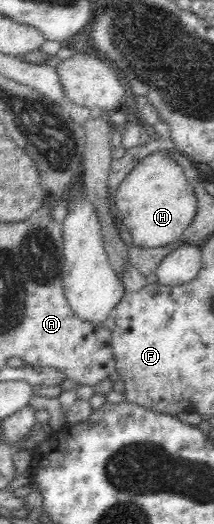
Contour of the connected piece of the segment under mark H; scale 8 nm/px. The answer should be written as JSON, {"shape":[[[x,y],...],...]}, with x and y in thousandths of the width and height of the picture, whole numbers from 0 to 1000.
{"shape":[[[766,286],[701,290],[575,340],[528,384],[575,416],[621,469],[687,479],[841,456],[916,408],[921,382],[902,355],[841,317]]]}

